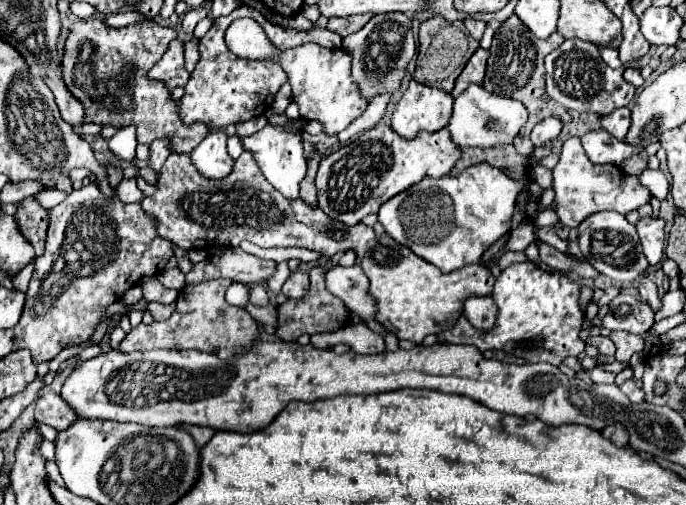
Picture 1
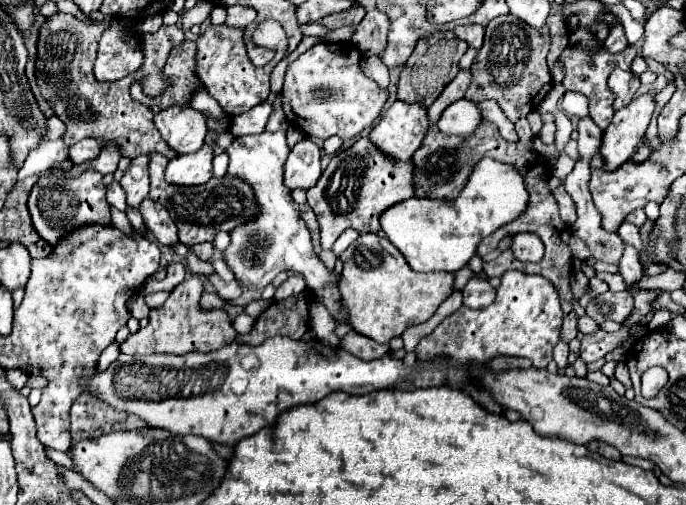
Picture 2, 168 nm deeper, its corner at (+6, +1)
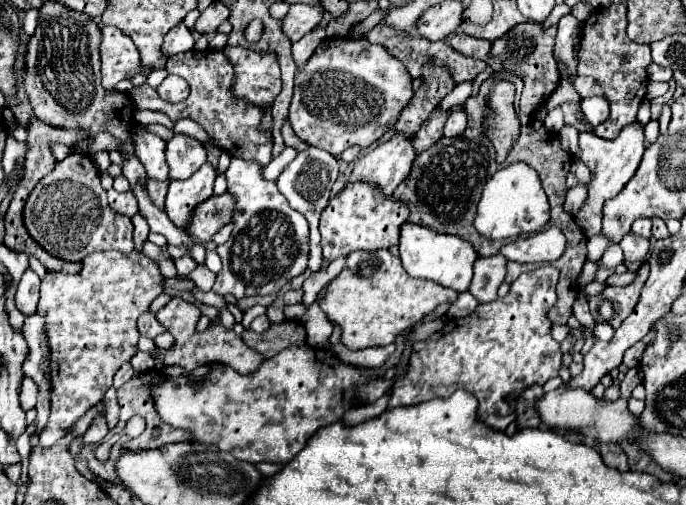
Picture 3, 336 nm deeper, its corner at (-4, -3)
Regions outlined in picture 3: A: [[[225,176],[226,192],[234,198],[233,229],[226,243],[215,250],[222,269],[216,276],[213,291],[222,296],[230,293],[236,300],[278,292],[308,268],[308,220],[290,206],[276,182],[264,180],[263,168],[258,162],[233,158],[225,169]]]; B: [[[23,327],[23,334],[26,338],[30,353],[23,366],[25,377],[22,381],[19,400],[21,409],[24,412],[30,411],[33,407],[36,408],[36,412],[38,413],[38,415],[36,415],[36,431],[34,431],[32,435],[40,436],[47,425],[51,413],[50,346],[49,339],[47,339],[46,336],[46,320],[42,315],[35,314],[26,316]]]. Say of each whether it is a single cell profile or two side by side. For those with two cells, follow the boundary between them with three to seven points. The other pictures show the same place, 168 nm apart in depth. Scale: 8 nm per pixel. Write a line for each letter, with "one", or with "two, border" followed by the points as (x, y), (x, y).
A: one
B: two, border (25, 376), (27, 375), (37, 387), (35, 406)

